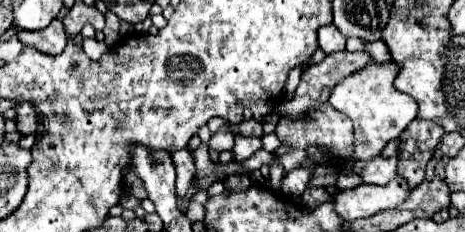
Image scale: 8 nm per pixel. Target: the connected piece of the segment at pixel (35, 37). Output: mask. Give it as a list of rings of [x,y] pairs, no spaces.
[[[53,20],[43,30],[35,30],[35,32],[21,30],[19,38],[27,46],[33,46],[43,54],[51,54],[51,56],[57,56],[59,52],[63,52],[65,44],[67,44],[67,34],[65,34],[65,28],[63,28],[63,24],[59,20]]]

